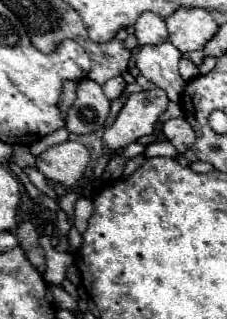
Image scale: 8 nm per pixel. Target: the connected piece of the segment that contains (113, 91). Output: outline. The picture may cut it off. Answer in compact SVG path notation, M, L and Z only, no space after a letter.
M115 76L115 78L111 78L111 80L107 80L107 82L103 84L103 92L105 92L105 96L107 96L109 100L119 98L121 92L123 92L123 88L125 88L125 80L123 80L121 76Z

